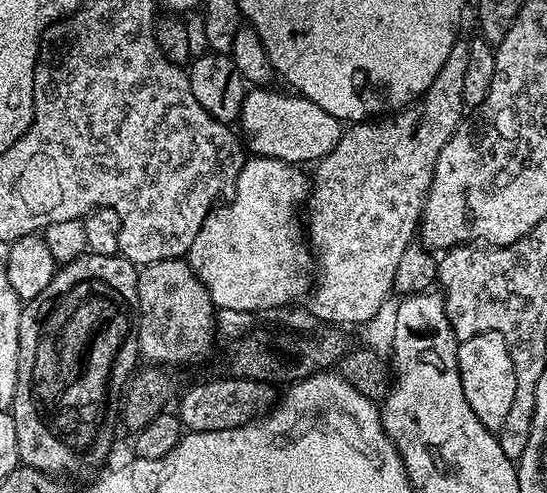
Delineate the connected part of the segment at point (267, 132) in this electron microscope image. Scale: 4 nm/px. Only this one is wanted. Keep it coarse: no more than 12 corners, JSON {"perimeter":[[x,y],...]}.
{"perimeter":[[272,88],[244,93],[252,155],[314,164],[339,142],[325,108]]}

